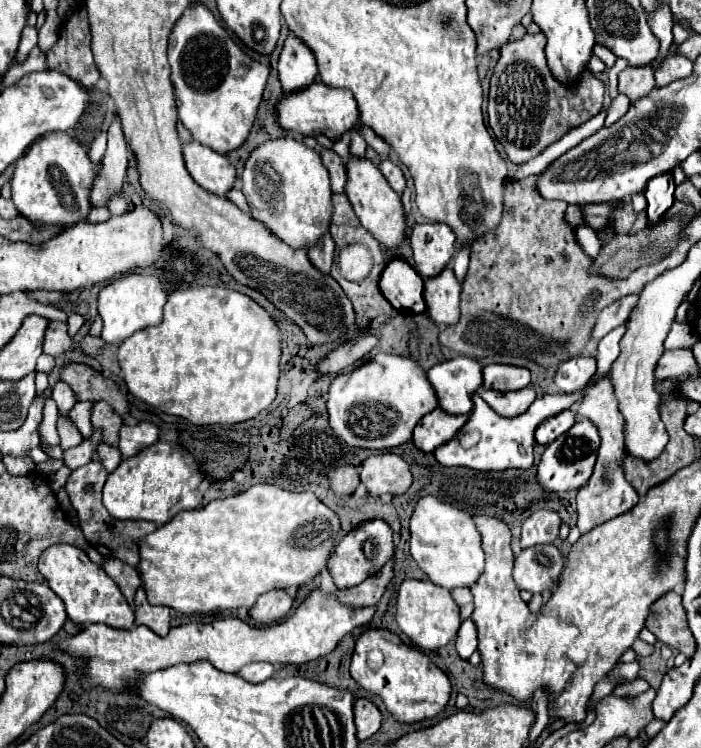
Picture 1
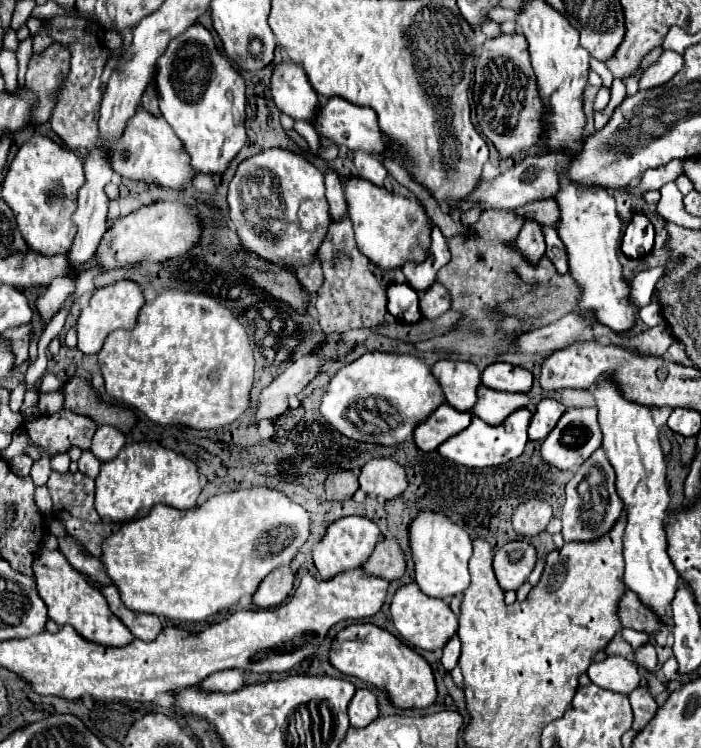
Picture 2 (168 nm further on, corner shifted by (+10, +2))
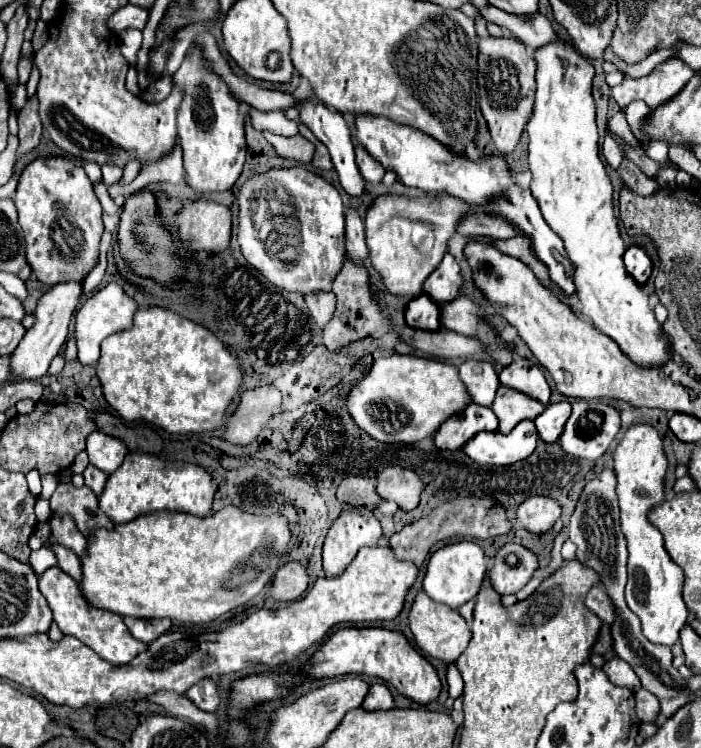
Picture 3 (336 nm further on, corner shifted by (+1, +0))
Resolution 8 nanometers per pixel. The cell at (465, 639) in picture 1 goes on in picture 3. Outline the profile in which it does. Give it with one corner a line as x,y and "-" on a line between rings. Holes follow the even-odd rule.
449,665
449,669
447,669
447,683
449,683
449,697
451,699
457,699
463,693
463,681
461,681
459,671
455,671
455,669
457,669
455,665

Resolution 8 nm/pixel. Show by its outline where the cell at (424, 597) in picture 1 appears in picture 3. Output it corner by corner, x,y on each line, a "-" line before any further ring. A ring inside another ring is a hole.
421,591
415,597
415,603
409,611
409,627
415,635
415,643
419,645
419,649
431,657
441,659
447,665
457,661
457,657
463,653
463,649
469,645
469,639
471,639
471,629
465,623
465,619
455,609
429,599
425,591

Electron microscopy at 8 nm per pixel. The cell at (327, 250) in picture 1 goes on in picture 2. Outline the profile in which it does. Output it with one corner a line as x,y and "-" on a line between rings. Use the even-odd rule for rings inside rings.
314,255
314,261
310,261
310,265
298,267
296,277
298,277
298,281
304,285
304,289
306,289
310,295
316,295
318,287
320,287
322,281
324,281
324,277
322,277
322,265
320,265
318,257

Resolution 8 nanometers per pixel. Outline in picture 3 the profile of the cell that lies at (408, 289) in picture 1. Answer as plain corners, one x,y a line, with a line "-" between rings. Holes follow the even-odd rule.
419,295
413,301
409,301
405,319
407,319
407,325
413,329
423,329
423,331
439,331
441,329
439,305
431,303
431,299
427,299
427,295

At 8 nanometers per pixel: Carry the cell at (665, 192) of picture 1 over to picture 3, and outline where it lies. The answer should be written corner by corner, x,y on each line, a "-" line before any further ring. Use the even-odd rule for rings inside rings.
637,245
629,247
629,249
625,251
625,265
627,265
627,273
629,273
637,283
641,283
641,287
643,287
643,285
647,283
649,275
651,275
651,269
653,269
653,263
651,263
651,259
647,257
647,253
645,253
641,247
637,247

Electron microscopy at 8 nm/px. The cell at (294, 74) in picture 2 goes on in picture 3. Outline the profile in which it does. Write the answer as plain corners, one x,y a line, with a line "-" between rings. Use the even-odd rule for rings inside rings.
303,101
299,103
299,115
301,115
301,121
315,133
315,137
327,145
329,153
331,153
331,161
333,161
333,167
339,175
339,183
341,187
351,195
351,197
361,197
365,193
365,181
357,169
357,163
355,163
355,149
353,149
353,141
351,141
351,131
343,119
343,115
335,109
329,109
327,105
311,105
309,101

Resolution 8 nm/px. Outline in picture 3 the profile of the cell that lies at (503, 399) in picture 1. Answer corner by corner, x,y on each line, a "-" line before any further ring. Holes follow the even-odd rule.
501,385
497,389
497,397
495,397
491,409
495,411
495,415
499,419
499,431
509,433
509,431
513,431
513,427
519,421
535,419
539,413
543,413
545,405
539,403
537,399
523,395
521,391

